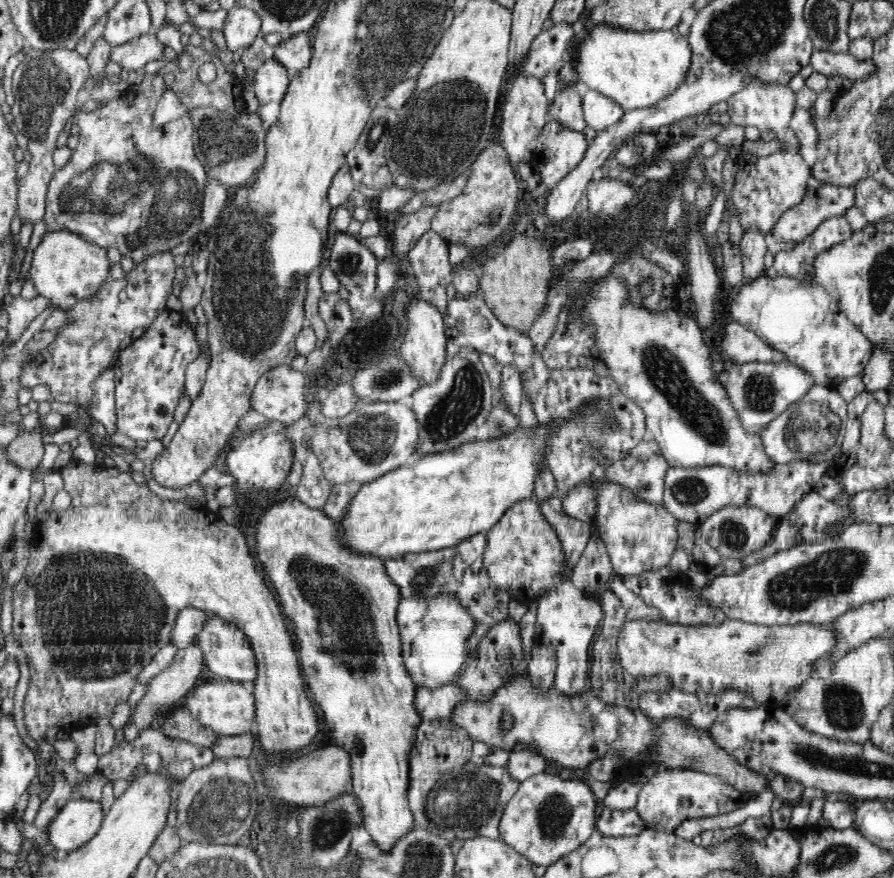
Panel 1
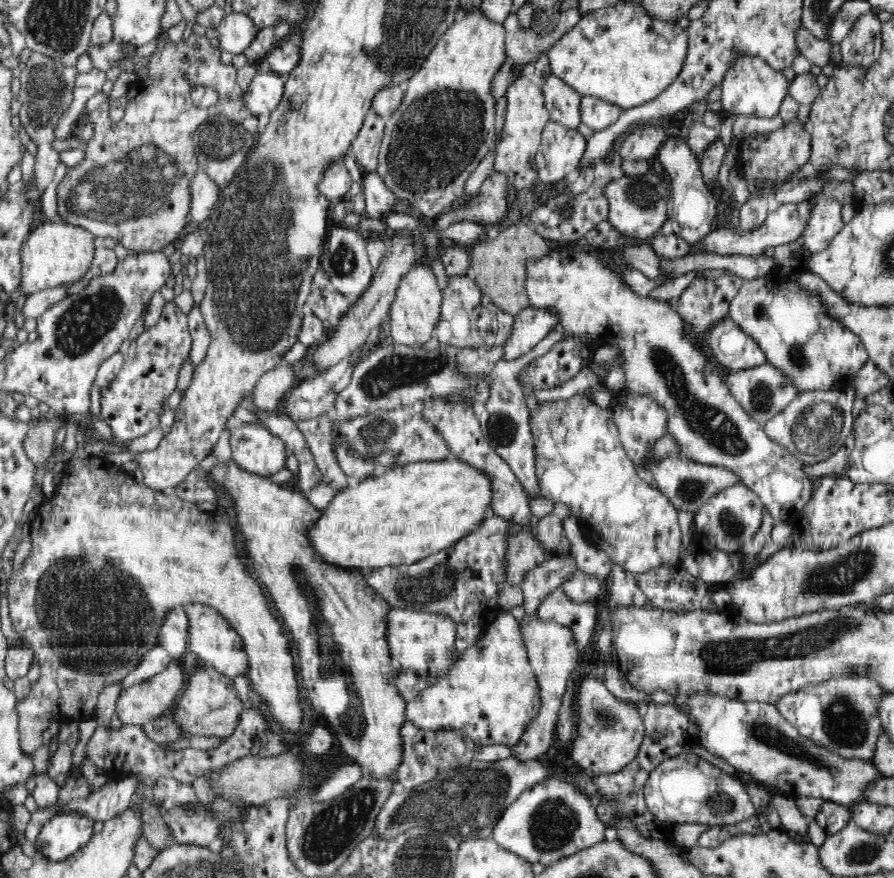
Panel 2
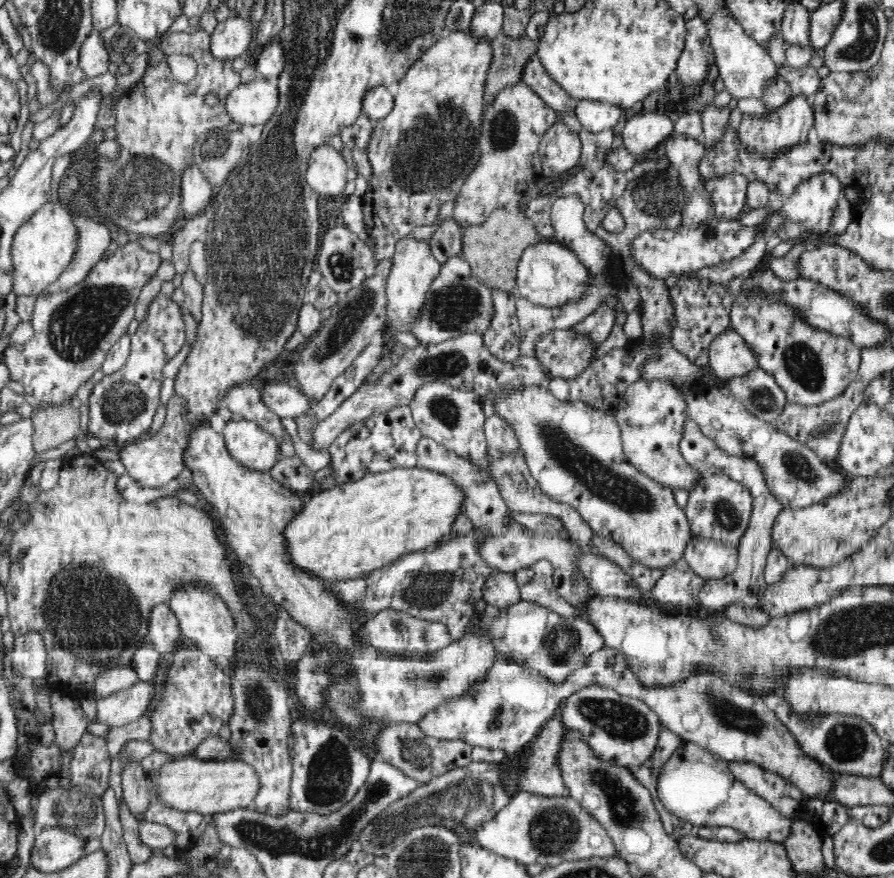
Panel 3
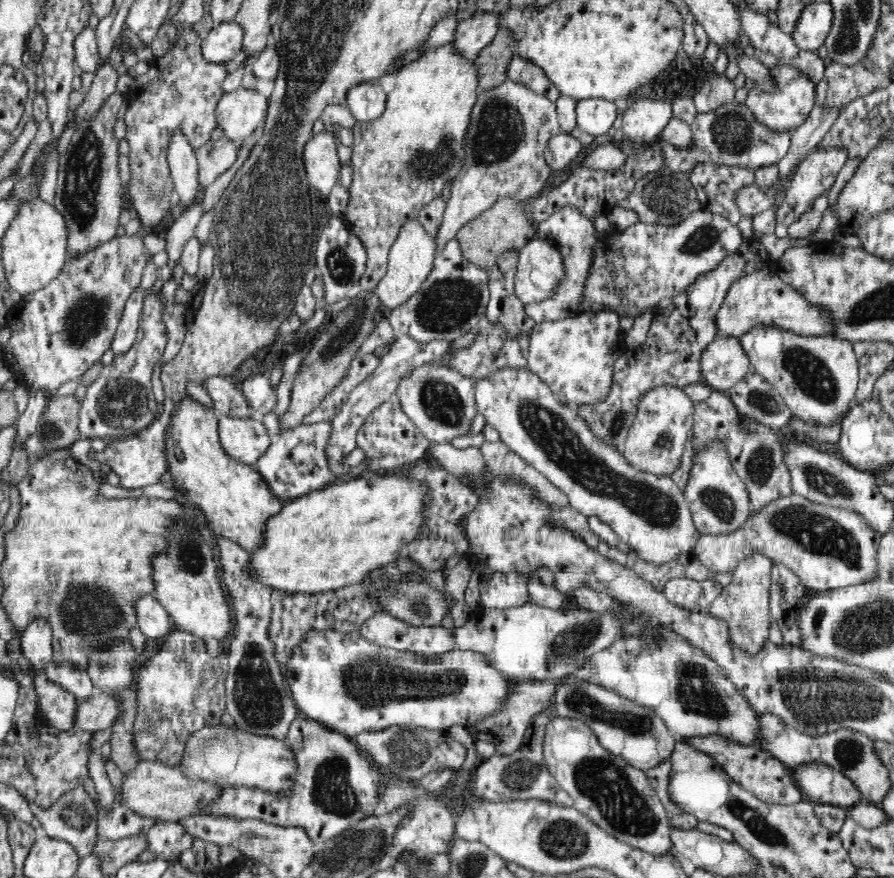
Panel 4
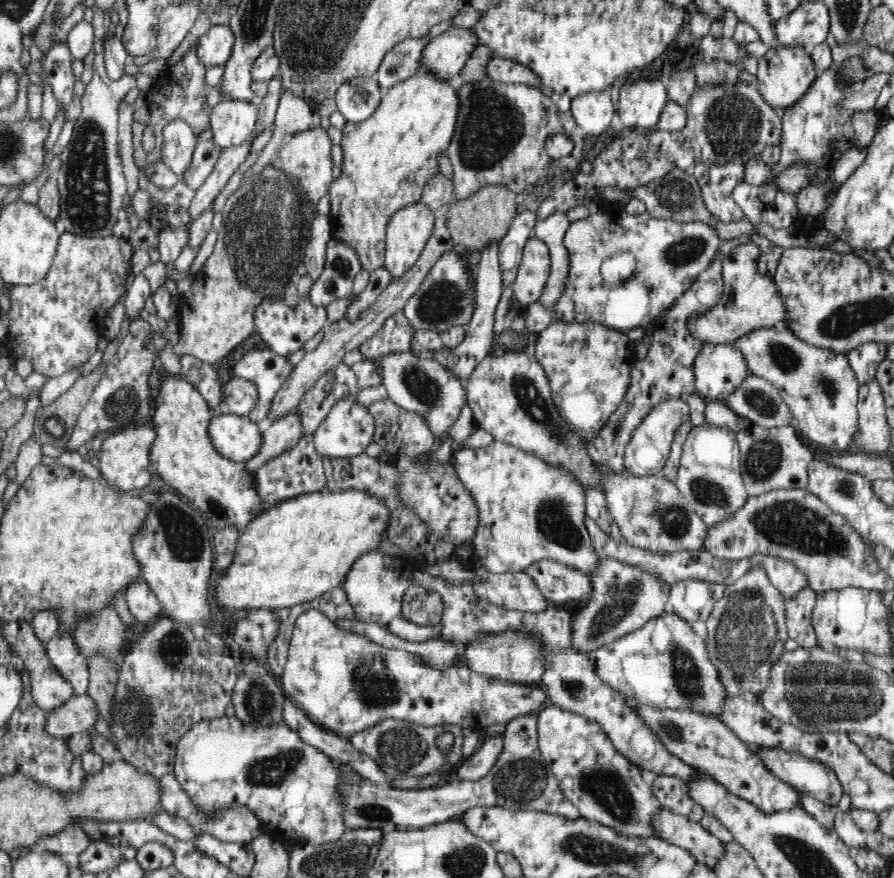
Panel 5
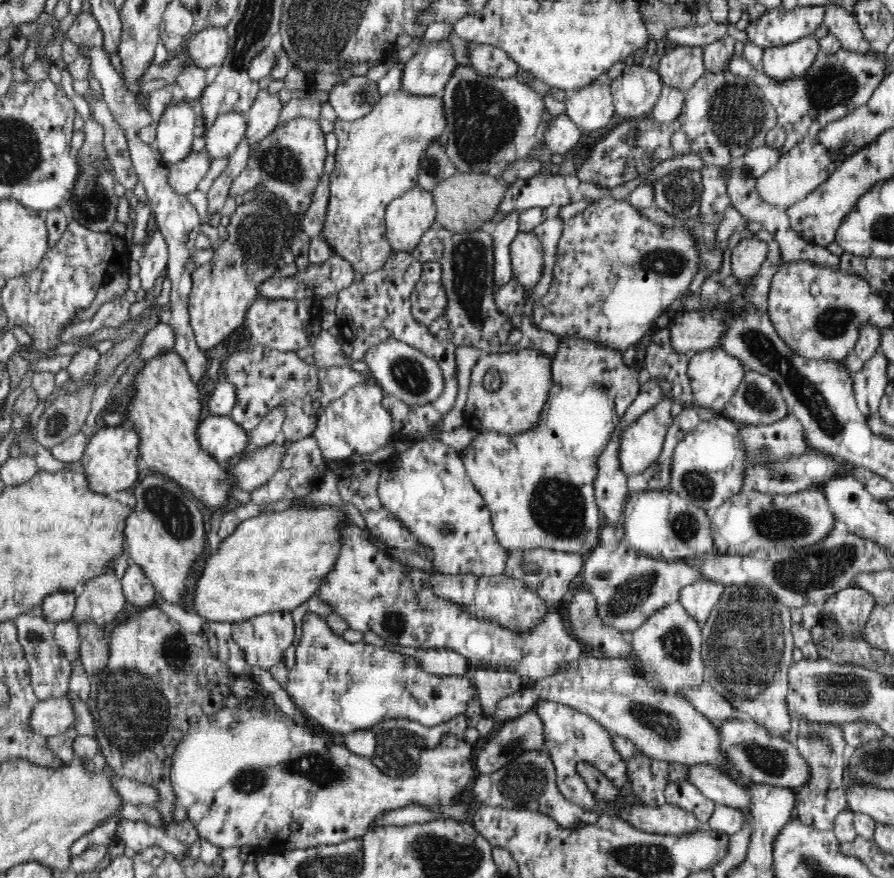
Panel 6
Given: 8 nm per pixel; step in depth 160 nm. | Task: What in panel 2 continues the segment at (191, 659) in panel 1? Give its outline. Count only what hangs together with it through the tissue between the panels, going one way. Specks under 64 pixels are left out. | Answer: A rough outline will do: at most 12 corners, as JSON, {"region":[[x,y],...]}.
{"region":[[178,659],[122,690],[114,712],[143,725],[170,710],[183,686]]}

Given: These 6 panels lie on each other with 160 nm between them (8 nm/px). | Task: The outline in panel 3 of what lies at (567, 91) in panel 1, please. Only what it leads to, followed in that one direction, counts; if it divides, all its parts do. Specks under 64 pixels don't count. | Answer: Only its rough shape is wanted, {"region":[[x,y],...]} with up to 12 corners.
{"region":[[538,56],[522,70],[523,84],[557,114],[575,112],[572,99]]}

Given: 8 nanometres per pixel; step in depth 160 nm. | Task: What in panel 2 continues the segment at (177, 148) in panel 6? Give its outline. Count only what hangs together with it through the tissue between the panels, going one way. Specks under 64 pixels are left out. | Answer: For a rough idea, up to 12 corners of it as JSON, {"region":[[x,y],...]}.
{"region":[[202,169],[190,178],[190,218],[207,224],[218,186]]}

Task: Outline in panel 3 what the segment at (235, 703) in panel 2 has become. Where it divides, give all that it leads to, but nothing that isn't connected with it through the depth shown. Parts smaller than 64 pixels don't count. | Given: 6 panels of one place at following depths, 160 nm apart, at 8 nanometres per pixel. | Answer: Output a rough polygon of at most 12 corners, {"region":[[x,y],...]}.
{"region":[[182,644],[152,710],[152,744],[195,750],[234,712],[230,677]]}

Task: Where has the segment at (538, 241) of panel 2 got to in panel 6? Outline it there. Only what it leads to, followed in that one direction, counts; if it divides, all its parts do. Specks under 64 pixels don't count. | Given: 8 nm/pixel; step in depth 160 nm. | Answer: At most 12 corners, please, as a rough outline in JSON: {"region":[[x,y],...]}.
{"region":[[457,172],[431,190],[436,218],[450,231],[480,229],[507,185]]}

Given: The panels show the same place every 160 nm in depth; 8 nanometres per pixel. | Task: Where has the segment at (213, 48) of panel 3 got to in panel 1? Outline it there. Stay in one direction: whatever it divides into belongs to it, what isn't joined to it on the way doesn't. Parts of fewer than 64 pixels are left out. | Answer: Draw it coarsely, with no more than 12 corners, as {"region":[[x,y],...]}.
{"region":[[238,4],[227,11],[222,32],[232,52],[261,34],[262,19]]}

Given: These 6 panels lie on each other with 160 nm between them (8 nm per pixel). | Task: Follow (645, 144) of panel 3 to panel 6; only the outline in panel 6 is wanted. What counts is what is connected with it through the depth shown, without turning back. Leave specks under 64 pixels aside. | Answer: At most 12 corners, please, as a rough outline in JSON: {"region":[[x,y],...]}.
{"region":[[629,62],[610,83],[625,120],[652,115],[658,71]]}

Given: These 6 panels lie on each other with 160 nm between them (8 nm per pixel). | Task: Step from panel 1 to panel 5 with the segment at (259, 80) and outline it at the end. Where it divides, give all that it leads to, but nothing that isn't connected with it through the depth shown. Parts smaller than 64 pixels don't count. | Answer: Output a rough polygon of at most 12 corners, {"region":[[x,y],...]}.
{"region":[[222,100],[211,108],[210,129],[220,150],[254,132],[257,107]]}

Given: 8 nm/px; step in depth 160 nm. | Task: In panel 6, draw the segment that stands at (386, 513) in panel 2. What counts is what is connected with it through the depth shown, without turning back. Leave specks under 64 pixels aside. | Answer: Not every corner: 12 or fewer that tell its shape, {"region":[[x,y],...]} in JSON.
{"region":[[332,506],[242,521],[196,582],[202,620],[293,611],[334,566]]}

